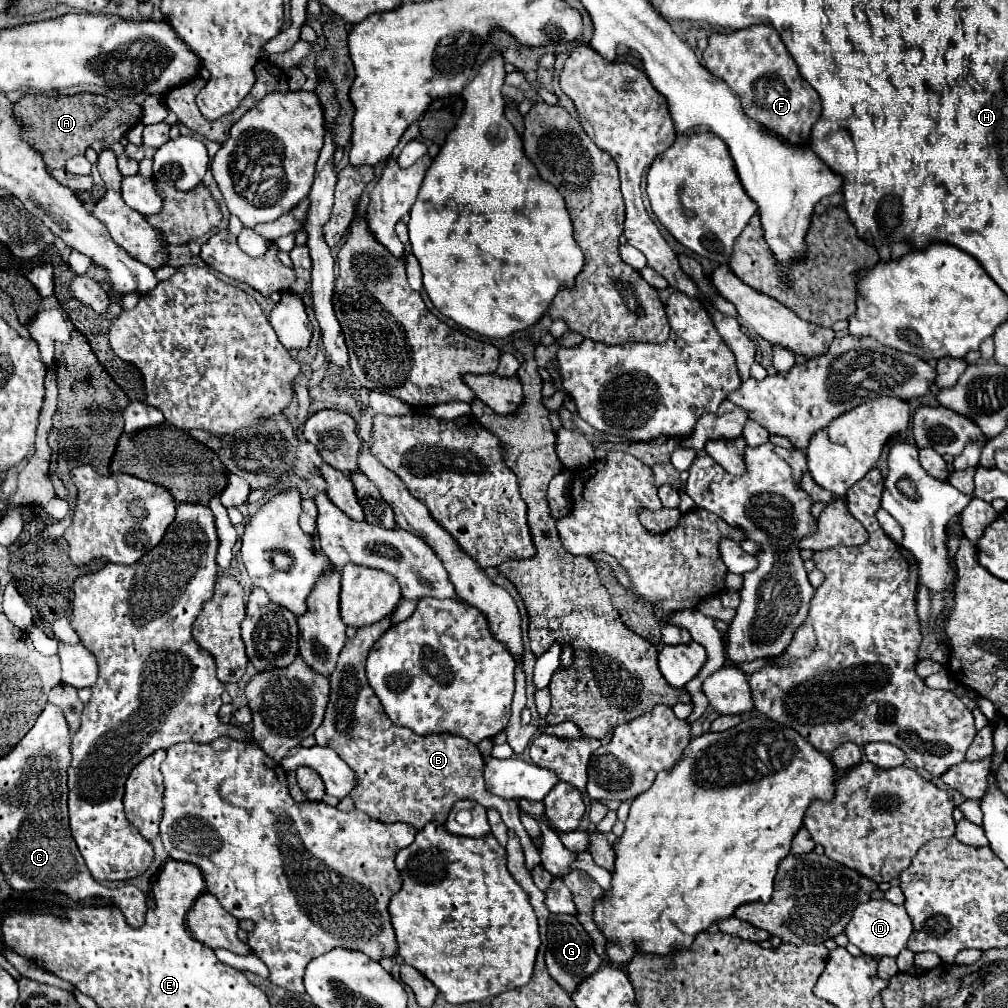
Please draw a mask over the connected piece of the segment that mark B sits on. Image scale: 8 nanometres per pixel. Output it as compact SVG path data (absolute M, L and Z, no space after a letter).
M386 615L382 623L362 627L346 641L330 675L330 703L322 725L314 733L316 743L334 749L356 773L356 785L348 797L354 801L356 809L368 813L372 819L382 823L410 823L416 829L422 829L430 821L444 825L458 799L474 799L484 807L494 807L502 815L504 825L516 831L524 847L526 867L532 871L540 865L540 855L518 819L516 801L494 797L486 791L482 779L484 757L478 747L468 739L450 733L416 735L406 727L390 723L390 717L382 711L382 703L364 675L364 663L370 647L390 627L392 615Z

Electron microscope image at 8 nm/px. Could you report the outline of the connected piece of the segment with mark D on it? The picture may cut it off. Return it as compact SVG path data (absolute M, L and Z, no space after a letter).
M880 899L880 901L866 901L866 903L860 903L856 909L854 909L854 915L846 927L846 937L850 943L854 943L862 953L870 955L870 957L896 957L904 947L906 947L906 941L912 933L912 921L906 913L906 909L902 905L894 905L886 899Z

